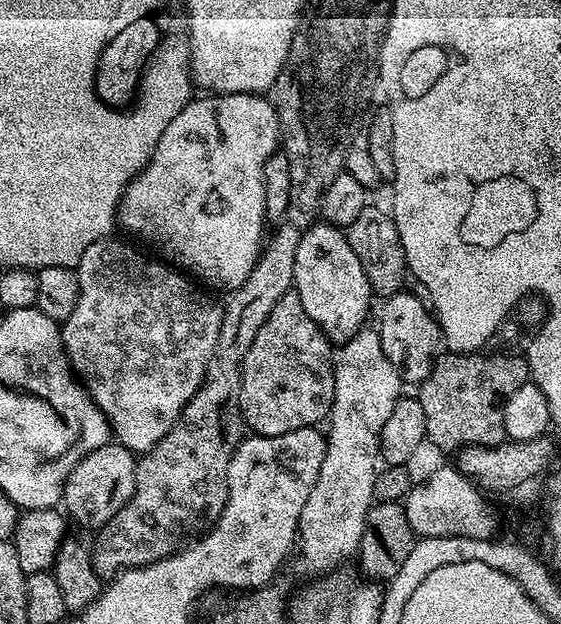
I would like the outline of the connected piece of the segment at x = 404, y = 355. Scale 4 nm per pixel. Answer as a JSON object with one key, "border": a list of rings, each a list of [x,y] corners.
{"border":[[[403,290],[397,292],[394,296],[385,297],[381,303],[382,317],[379,318],[378,324],[376,323],[376,331],[378,337],[382,340],[384,354],[388,354],[388,362],[392,362],[392,366],[398,371],[398,375],[402,377],[407,385],[421,385],[422,381],[428,378],[428,374],[432,374],[432,366],[443,351],[442,326],[438,323],[438,318],[433,311],[427,304],[420,302],[420,298],[413,291]]]}

